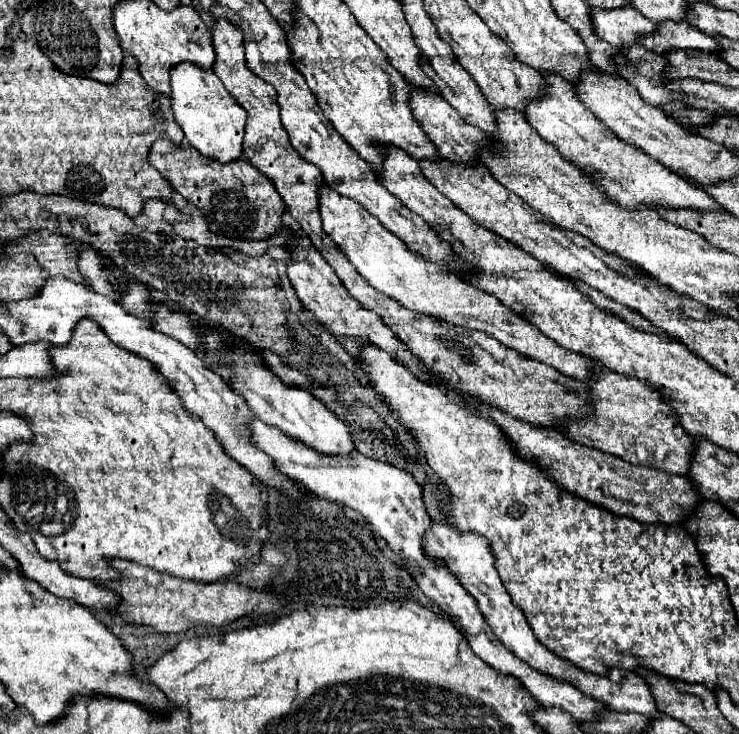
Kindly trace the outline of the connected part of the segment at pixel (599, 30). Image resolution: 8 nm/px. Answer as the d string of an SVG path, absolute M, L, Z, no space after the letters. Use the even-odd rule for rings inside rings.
M616 8L616 10L592 10L592 22L596 28L596 34L618 46L618 48L630 48L638 44L644 36L650 36L656 32L658 24L644 18L636 8Z

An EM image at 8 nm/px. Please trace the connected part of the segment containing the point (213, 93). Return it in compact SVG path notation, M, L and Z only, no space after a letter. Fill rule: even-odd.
M178 64L172 72L172 112L176 124L182 128L188 144L196 148L202 156L214 158L222 164L238 160L242 156L242 138L246 112L228 96L224 84L212 70L196 68L196 64Z

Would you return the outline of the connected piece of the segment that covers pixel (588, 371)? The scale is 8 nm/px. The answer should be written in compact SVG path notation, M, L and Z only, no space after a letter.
M322 184L318 190L320 196L320 216L324 232L338 244L338 248L346 254L346 258L354 264L358 274L362 274L370 286L380 290L382 294L398 300L404 308L436 316L444 322L466 326L472 330L482 330L488 336L500 340L504 346L520 352L522 356L528 356L532 360L540 360L558 372L564 372L566 376L572 376L576 380L588 382L592 380L592 360L584 360L572 350L560 348L552 338L544 336L534 324L524 320L514 310L506 308L496 300L496 296L472 288L472 284L460 280L458 276L444 272L442 266L426 264L424 258L416 256L414 252L406 250L406 244L398 236L394 236L390 230L386 230L380 220L376 220L372 214L368 214L366 208L362 208L358 202L340 196L336 190L332 190L328 184Z

